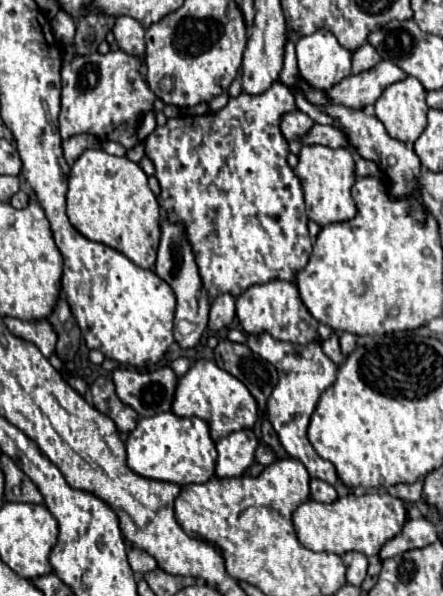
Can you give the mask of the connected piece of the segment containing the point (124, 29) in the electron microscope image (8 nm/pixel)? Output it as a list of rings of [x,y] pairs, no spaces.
[[[118,16],[112,28],[118,46],[128,52],[128,54],[136,54],[138,58],[144,56],[146,44],[144,44],[144,28],[142,24],[132,18],[132,16]]]

